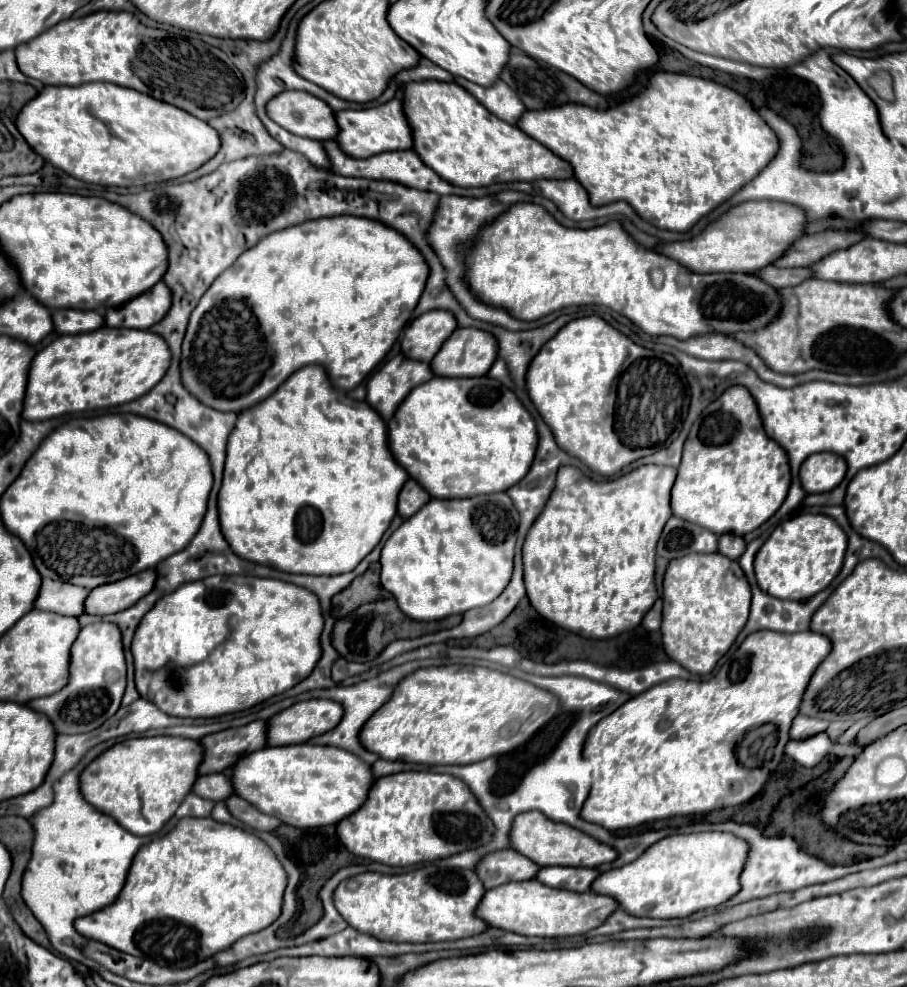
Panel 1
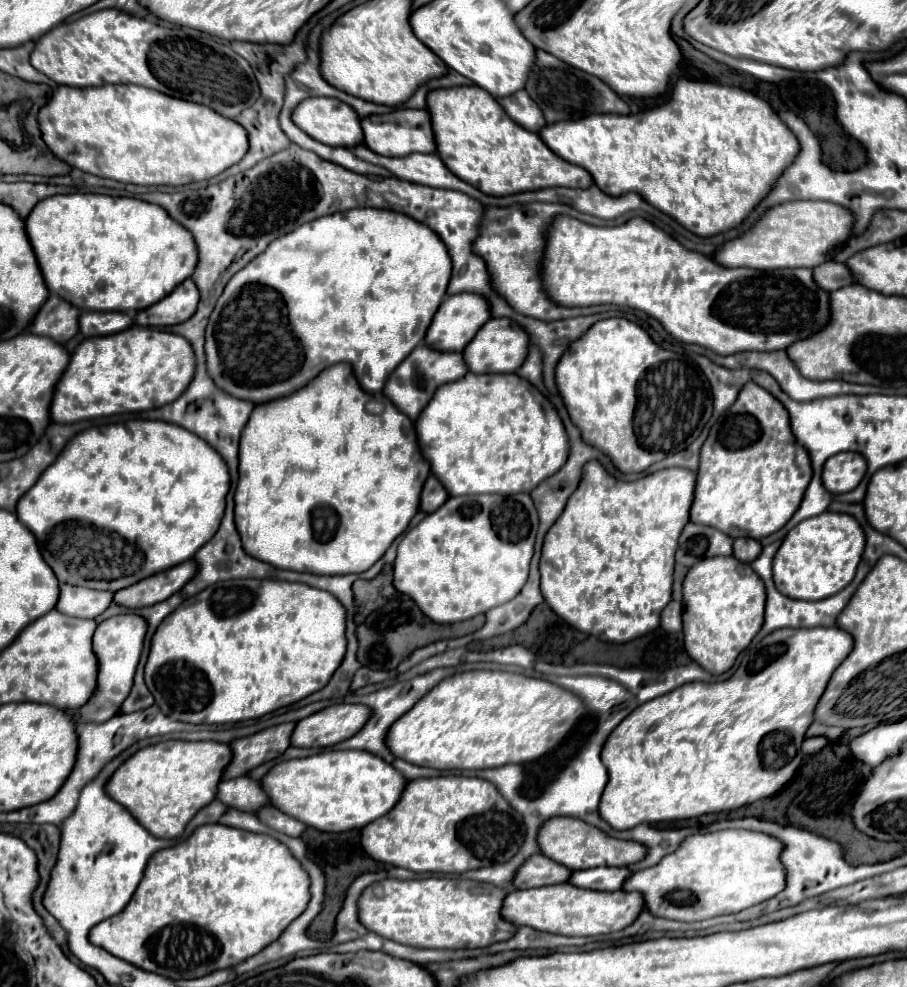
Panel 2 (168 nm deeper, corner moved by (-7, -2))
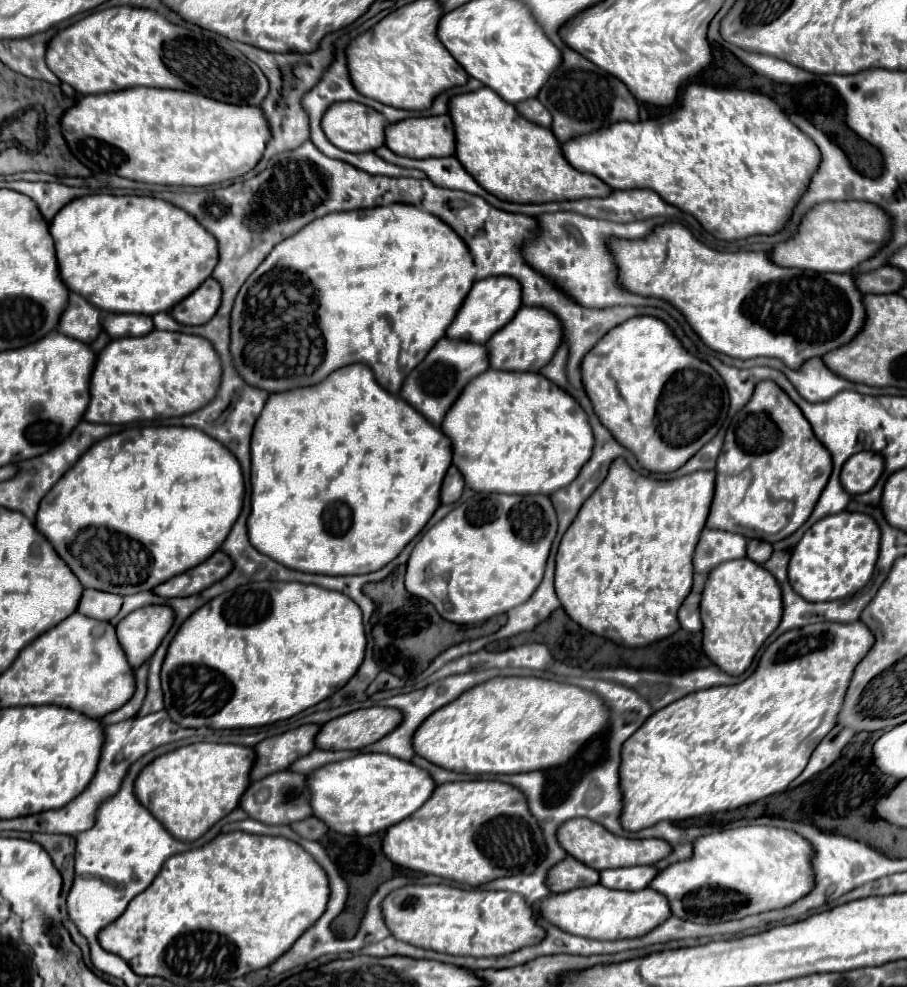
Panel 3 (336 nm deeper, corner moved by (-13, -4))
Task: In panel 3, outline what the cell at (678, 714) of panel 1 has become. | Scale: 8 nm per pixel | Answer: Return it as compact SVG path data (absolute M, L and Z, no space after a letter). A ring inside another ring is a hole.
M820 622L820 624L810 624L804 626L802 630L790 630L782 636L778 636L760 656L760 662L756 670L740 684L734 686L714 686L706 688L694 694L688 694L686 698L680 698L678 702L672 702L670 706L654 712L642 728L638 728L622 746L622 764L620 764L620 790L622 790L622 814L620 814L620 824L624 830L638 832L642 828L650 828L660 820L686 820L686 818L696 818L702 814L714 814L722 810L736 810L740 806L764 800L776 792L786 790L806 768L814 748L818 742L832 730L836 724L838 710L844 702L844 694L850 682L850 676L856 668L856 664L866 656L866 652L872 648L874 636L872 632L862 624L862 622L850 622L850 624L838 624L838 622Z

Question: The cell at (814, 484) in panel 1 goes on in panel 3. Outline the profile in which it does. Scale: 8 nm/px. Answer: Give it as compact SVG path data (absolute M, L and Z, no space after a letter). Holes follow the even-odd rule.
M858 452L850 456L840 474L840 484L848 494L864 494L868 492L884 470L884 458L874 452Z

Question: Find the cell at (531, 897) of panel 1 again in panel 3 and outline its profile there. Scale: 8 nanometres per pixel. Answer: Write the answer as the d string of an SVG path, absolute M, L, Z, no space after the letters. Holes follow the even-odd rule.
M602 884L574 888L560 894L548 894L548 898L538 900L532 908L540 918L558 926L560 930L594 940L620 940L620 938L644 936L670 916L668 900L652 888L644 888L638 892L624 892L624 890L604 888Z

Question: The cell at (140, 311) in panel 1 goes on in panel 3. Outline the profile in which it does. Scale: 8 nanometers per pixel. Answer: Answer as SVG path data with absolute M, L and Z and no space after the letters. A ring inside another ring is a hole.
M206 278L190 296L186 296L182 302L178 302L170 316L186 326L198 326L206 324L220 306L220 286L214 278Z

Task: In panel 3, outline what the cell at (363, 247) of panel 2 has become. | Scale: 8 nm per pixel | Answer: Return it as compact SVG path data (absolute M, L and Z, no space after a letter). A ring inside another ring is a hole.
M390 204L390 206L378 206L370 210L350 210L350 212L338 212L338 214L326 214L310 224L306 224L302 230L292 234L290 238L282 240L274 250L268 254L268 258L248 276L248 280L242 284L242 288L236 294L234 308L230 314L230 354L236 372L242 376L242 380L254 388L266 390L266 392L286 392L302 386L314 386L322 382L330 372L348 366L348 364L368 364L374 372L376 382L388 390L390 394L398 394L404 378L422 362L422 358L428 354L428 350L446 334L446 328L454 320L460 304L464 302L470 286L474 282L474 262L466 248L466 244L458 238L458 234L438 220L436 216L424 212L422 208L410 206L410 204ZM310 284L316 288L316 318L318 318L318 330L324 338L324 352L310 352Z

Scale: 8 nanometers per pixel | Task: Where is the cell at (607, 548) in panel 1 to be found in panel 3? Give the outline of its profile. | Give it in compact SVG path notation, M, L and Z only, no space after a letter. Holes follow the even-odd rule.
M614 460L608 476L604 478L604 482L594 490L594 494L582 504L578 516L574 518L574 522L570 524L570 528L564 532L560 546L558 546L558 554L556 554L556 594L558 600L562 604L562 608L566 610L566 614L580 624L582 628L586 628L588 632L596 632L598 636L604 636L612 642L620 642L624 646L646 646L650 642L656 642L660 638L666 638L670 634L674 634L680 624L676 618L676 612L680 608L680 604L684 602L684 598L690 594L692 588L692 554L694 554L694 546L698 542L698 536L706 524L708 518L708 510L710 510L710 502L714 496L714 472L692 472L686 476L680 476L676 480L650 480L644 478L640 474L636 474L632 468L626 466L624 460Z

